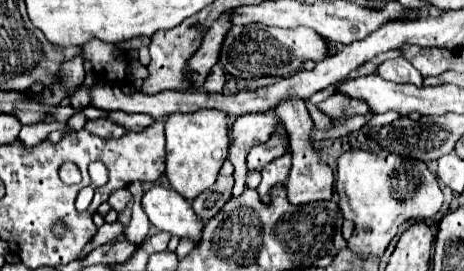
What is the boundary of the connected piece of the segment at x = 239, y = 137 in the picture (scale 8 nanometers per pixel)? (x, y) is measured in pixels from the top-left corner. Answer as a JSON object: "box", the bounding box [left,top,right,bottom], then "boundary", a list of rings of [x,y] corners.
{"box":[229,111,279,183],"boundary":[[[273,111],[265,113],[249,113],[243,117],[237,117],[231,129],[231,147],[229,147],[229,161],[235,165],[235,183],[245,183],[247,167],[245,167],[245,155],[251,147],[267,143],[271,135],[277,131],[279,117]]]}

